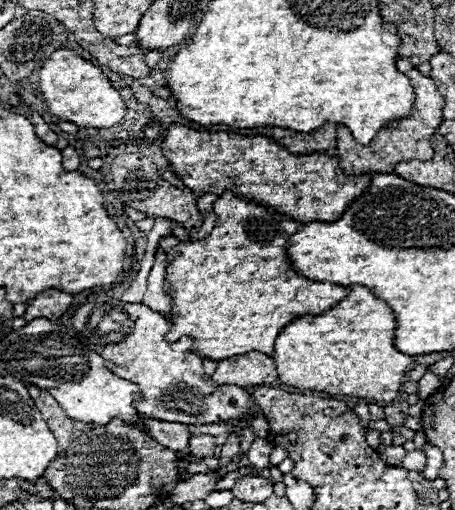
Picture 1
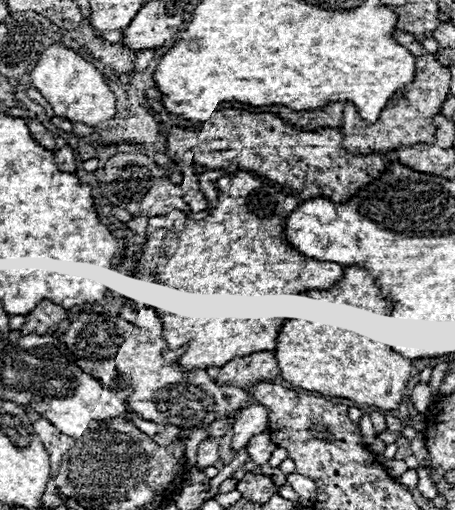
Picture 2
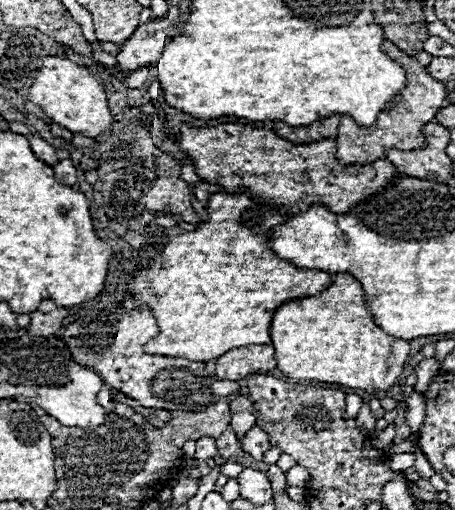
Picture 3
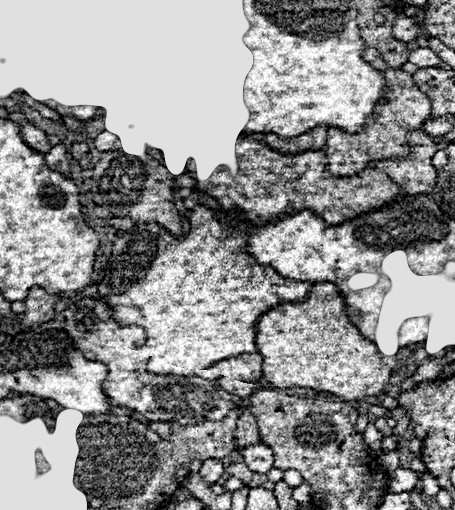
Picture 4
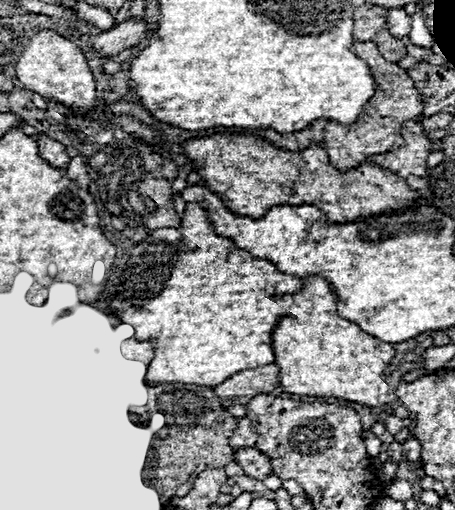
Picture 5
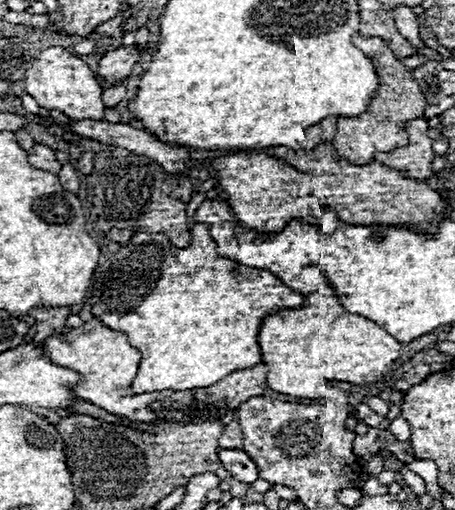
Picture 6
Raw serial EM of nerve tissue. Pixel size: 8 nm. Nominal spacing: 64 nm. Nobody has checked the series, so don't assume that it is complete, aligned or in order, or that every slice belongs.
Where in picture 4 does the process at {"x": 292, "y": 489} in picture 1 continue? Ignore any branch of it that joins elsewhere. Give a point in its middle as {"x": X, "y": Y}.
{"x": 303, "y": 494}

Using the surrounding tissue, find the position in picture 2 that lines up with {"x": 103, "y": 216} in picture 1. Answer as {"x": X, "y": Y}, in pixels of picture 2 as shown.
{"x": 99, "y": 217}

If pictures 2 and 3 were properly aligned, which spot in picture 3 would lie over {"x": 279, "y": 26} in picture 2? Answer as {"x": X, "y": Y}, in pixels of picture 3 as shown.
{"x": 275, "y": 37}

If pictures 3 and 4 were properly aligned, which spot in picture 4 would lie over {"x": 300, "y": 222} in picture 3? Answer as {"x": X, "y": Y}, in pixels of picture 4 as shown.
{"x": 289, "y": 231}

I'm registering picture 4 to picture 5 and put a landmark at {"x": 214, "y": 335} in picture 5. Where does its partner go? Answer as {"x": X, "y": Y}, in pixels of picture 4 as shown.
{"x": 195, "y": 324}

